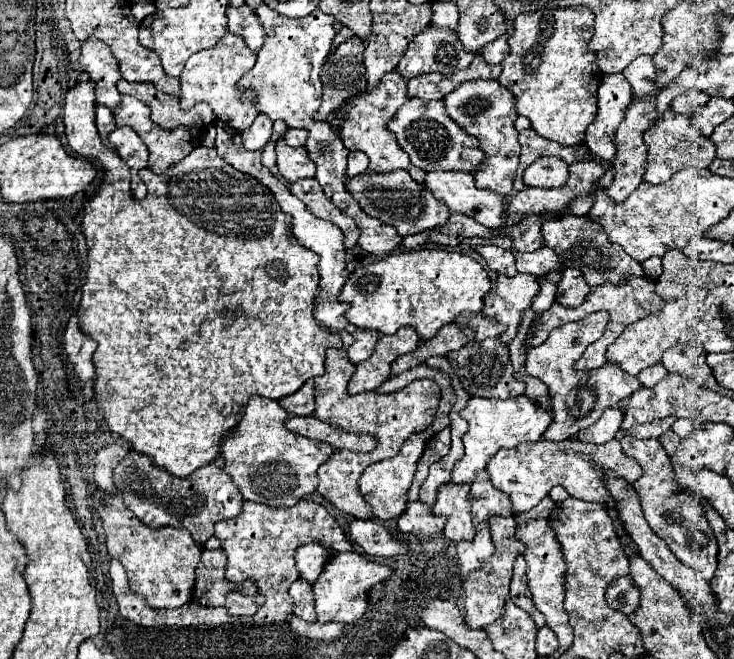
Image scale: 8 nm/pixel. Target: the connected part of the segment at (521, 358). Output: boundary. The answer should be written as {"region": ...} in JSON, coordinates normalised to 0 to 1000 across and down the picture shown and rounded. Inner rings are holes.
{"region":[[[719,469],[719,472],[717,472],[717,481],[711,481],[711,493],[708,493],[708,499],[706,499],[703,514],[700,514],[698,524],[692,527],[692,530],[695,530],[695,548],[698,548],[698,557],[700,557],[703,572],[717,569],[717,563],[714,563],[714,548],[717,548],[714,517],[717,517],[717,508],[719,508],[719,499],[722,499],[725,487],[728,487],[728,478],[725,478],[725,469]]]}

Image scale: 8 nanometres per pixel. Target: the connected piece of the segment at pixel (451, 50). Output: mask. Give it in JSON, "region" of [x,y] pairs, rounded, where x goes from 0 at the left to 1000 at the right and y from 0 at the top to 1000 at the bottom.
{"region":[[[583,41],[559,62],[540,108],[553,120],[589,108],[619,111],[635,105],[646,86],[649,80],[635,80],[629,74],[621,50]]]}

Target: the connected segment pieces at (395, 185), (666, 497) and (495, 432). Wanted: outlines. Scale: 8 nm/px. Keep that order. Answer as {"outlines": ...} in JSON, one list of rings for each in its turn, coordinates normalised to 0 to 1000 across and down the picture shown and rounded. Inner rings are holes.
{"outlines":[[[[537,259],[537,263],[523,263],[523,266],[493,263],[482,272],[474,272],[471,287],[480,293],[480,299],[485,299],[490,314],[504,329],[512,329],[523,335],[526,341],[534,341],[548,360],[599,344],[613,329],[613,317],[602,305],[597,305],[586,293],[586,287],[567,278],[556,259]]],[[[850,663],[845,672],[850,687],[864,693],[875,709],[875,724],[864,730],[864,742],[872,751],[875,775],[883,797],[899,818],[907,821],[907,827],[913,830],[913,836],[921,842],[926,854],[932,854],[935,860],[943,860],[946,866],[954,866],[956,876],[967,882],[978,860],[978,827],[965,797],[965,788],[959,781],[959,772],[946,754],[940,754],[940,748],[932,739],[926,739],[918,730],[916,703],[907,684],[902,681],[902,675],[896,672],[896,666]]],[[[717,599],[700,602],[700,605],[657,605],[657,602],[643,602],[638,615],[627,627],[629,636],[638,639],[640,651],[629,663],[629,672],[635,678],[635,687],[627,700],[621,700],[616,712],[616,733],[632,736],[632,733],[646,733],[649,721],[662,709],[665,697],[681,681],[681,678],[703,678],[708,672],[719,669],[733,669],[747,645],[752,642],[752,630],[741,621],[736,621],[730,612],[725,612]]]]}

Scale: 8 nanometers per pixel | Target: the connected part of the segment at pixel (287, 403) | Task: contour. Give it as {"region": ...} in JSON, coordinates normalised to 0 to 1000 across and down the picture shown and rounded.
{"region":[[[417,578],[403,596],[379,608],[395,630],[425,630],[428,624],[428,578]]]}

